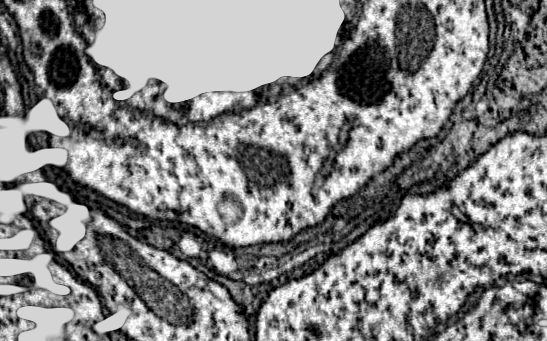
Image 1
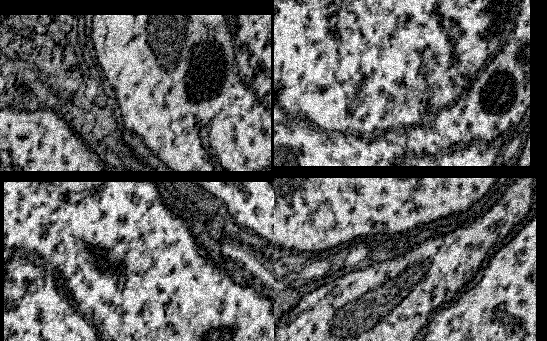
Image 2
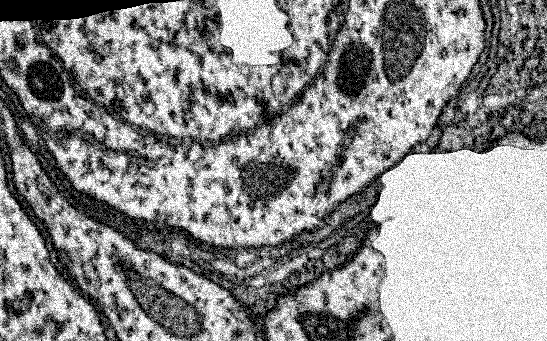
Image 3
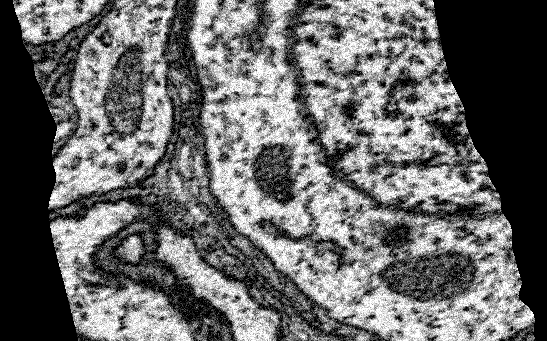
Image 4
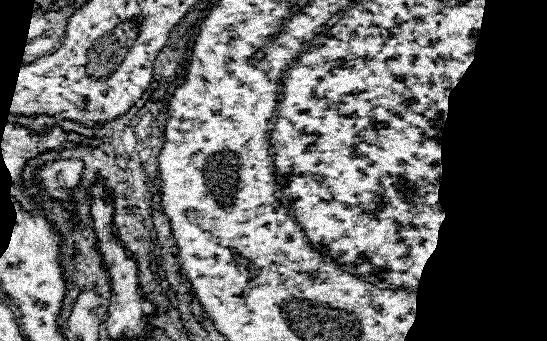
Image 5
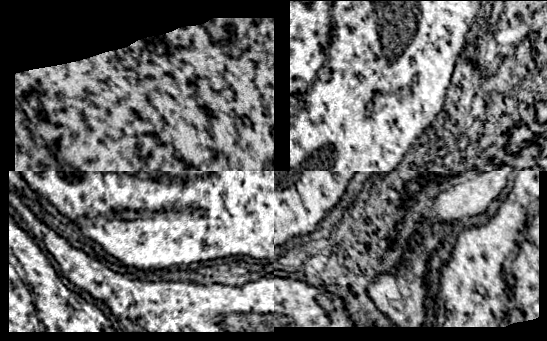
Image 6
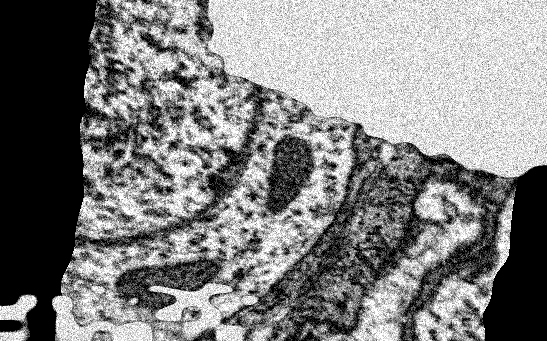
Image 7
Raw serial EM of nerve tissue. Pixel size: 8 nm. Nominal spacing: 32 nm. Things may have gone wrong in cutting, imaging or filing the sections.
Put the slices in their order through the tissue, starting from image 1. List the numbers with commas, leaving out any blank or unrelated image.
1, 2, 3, 4, 5, 6, 7

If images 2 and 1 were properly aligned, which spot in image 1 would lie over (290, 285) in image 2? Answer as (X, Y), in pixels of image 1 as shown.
(244, 278)

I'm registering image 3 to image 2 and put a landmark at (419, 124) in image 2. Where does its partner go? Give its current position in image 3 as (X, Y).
(123, 120)

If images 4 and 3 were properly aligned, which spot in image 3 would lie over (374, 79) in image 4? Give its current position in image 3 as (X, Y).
(197, 65)

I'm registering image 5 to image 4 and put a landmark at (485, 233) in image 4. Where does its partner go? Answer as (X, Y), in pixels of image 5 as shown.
(383, 302)

